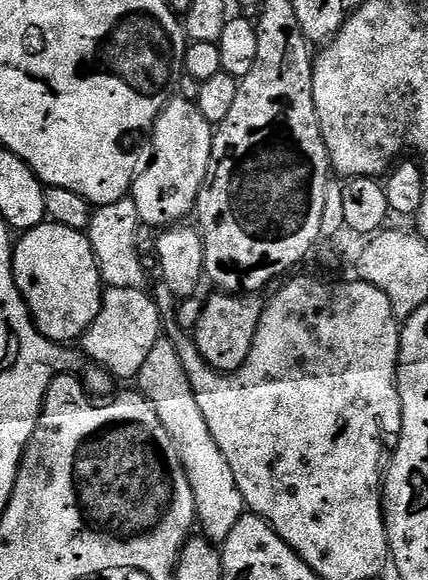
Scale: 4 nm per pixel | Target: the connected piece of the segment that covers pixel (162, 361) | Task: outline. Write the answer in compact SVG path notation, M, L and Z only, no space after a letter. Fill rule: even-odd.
M161 336L158 339L143 362L135 384L138 384L138 391L155 406L163 426L171 433L180 450L188 482L195 493L198 525L202 535L214 544L223 544L247 507L235 481L235 474L231 471L231 464L227 463L226 456L211 436L203 412L196 403L191 382L179 360L178 350L169 338Z

